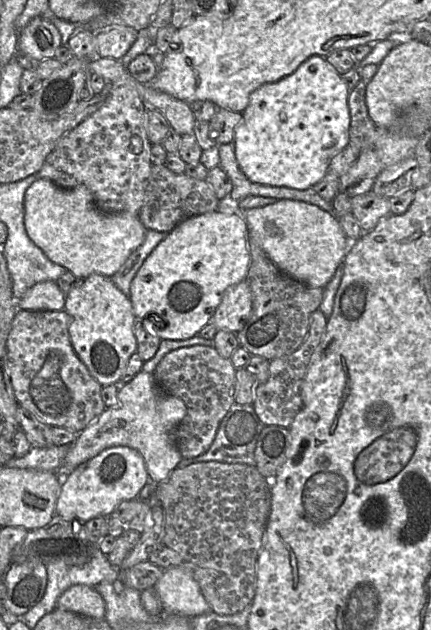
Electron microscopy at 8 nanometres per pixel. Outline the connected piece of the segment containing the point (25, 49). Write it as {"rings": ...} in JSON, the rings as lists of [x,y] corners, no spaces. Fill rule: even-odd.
{"rings":[[[42,17],[33,18],[18,36],[18,52],[34,62],[54,58],[61,45],[59,30]]]}

